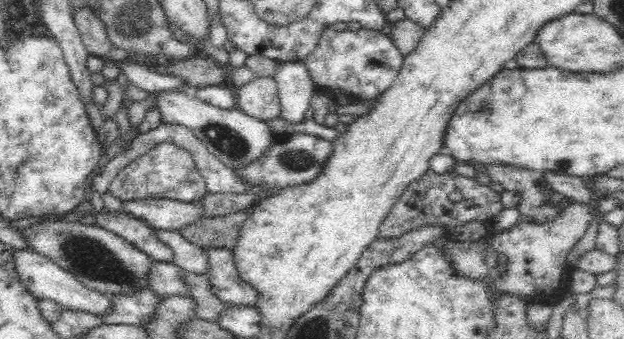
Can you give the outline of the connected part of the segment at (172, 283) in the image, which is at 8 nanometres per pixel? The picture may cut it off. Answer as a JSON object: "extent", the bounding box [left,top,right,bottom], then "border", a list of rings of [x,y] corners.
{"extent":[147,262,187,297],"border":[[[153,262],[147,273],[147,286],[157,297],[187,295],[186,284],[180,279],[181,269],[171,262]]]}

